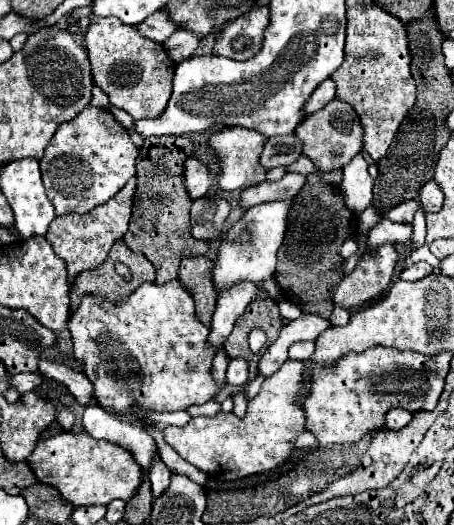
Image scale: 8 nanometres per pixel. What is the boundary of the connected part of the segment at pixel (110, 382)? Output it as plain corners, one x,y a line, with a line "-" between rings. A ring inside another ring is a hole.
172,280
164,286
146,282
138,286
126,302
120,304
104,302
96,296
84,296
68,322
68,330
74,342
74,356
86,364
86,376
94,384
98,404
110,412
132,412
130,406
138,404
136,416
146,418
144,412
148,410
184,410
188,404
192,406
208,402
218,392
218,386
210,376
216,350
206,346
208,328
196,320
194,300
178,280

